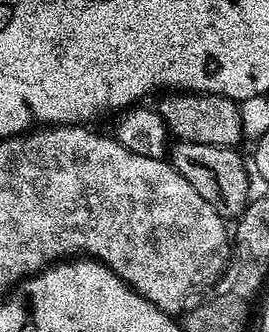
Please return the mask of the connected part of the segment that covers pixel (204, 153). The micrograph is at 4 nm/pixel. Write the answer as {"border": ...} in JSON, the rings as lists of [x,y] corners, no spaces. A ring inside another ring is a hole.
{"border":[[[179,141],[172,150],[173,166],[182,173],[184,180],[188,180],[188,184],[192,184],[192,188],[196,188],[196,192],[200,192],[200,196],[204,196],[204,200],[208,200],[208,204],[212,204],[212,208],[216,208],[218,215],[227,220],[237,219],[252,198],[251,171],[248,169],[247,159],[245,162],[237,154],[238,152],[232,146],[213,146],[183,141]]]}

